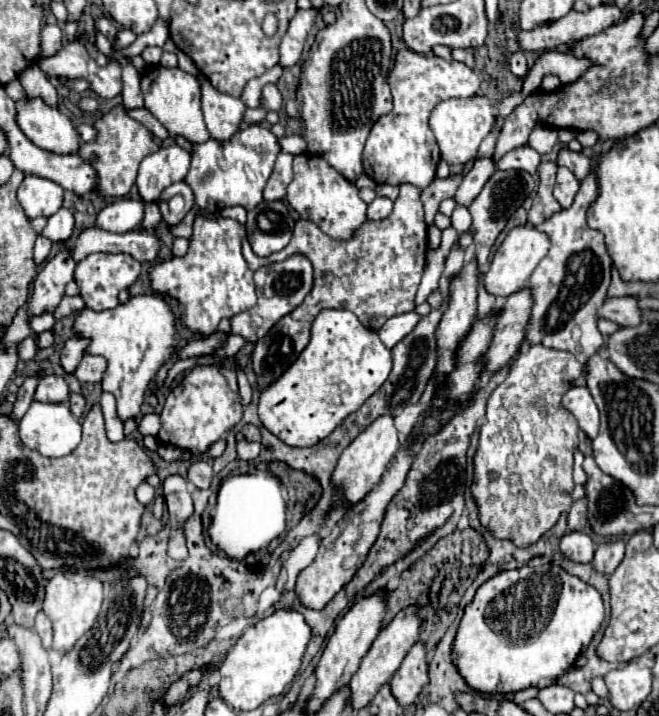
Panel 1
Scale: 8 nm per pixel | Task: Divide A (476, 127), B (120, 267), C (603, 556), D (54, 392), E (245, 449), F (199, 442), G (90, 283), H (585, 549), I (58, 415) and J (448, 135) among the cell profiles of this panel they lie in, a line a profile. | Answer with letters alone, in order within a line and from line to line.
A J
B G
C
D
E
F
H
I

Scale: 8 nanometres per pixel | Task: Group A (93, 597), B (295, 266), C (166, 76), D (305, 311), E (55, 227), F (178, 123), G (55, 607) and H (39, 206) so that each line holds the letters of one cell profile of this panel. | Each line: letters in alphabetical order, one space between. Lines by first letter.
A G
B
C F
D
E
H

